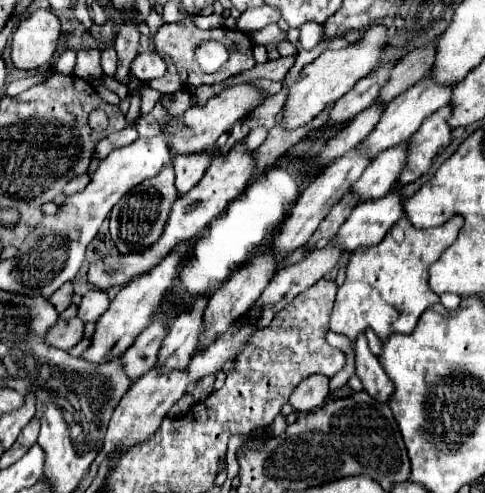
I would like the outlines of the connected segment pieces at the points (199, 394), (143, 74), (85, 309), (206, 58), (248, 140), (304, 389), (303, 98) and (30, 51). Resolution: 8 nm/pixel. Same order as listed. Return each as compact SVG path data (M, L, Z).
M210 374L203 377L192 392L195 402L204 401L204 399L213 392L213 384L213 375Z
M156 51L138 53L130 65L130 73L140 81L162 77L166 73L166 63L164 63L162 55Z
M88 291L82 301L78 303L78 319L84 321L84 323L90 323L90 321L96 321L110 305L110 299L106 297L106 293L100 293L100 291Z
M206 41L204 45L200 45L196 49L196 57L198 57L198 65L202 69L208 71L216 71L220 69L226 61L228 61L228 49L222 45L222 43L216 43L216 41Z
M252 129L252 131L244 137L244 145L246 145L246 149L248 149L248 151L258 149L258 145L264 141L266 133L268 133L266 129Z
M312 375L304 379L290 395L290 405L296 411L312 411L320 407L328 397L328 377Z
M376 25L376 27L370 27L360 41L350 43L346 49L322 51L320 57L304 65L304 71L300 71L298 81L292 83L288 89L288 97L282 107L282 127L298 129L310 123L320 111L332 107L344 93L352 89L352 85L356 85L356 81L366 77L376 67L376 63L380 61L384 43L386 43L386 27Z
M36 9L20 21L10 45L16 69L38 71L52 61L60 39L60 21L50 9Z

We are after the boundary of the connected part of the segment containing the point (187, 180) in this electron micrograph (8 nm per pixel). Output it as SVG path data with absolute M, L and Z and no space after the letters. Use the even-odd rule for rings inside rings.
M192 153L192 155L176 155L174 157L174 171L176 171L176 189L178 193L188 193L204 175L206 165L220 155L218 153Z

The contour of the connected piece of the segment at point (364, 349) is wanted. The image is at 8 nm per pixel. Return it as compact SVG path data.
M360 335L356 339L356 375L360 377L364 391L370 393L376 401L384 403L394 395L392 379L386 375L376 355L372 355L372 351L368 349L366 335Z

